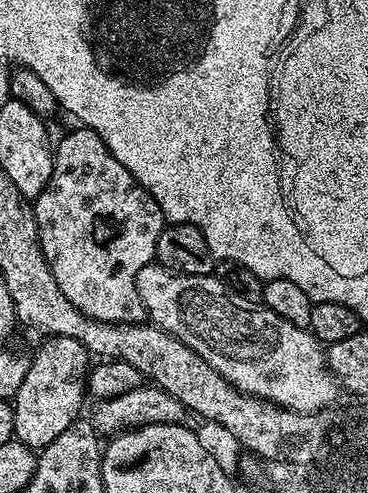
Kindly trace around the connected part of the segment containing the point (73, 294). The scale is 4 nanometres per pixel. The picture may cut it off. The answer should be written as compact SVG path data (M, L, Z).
M85 128L77 129L72 131L71 134L64 135L59 142L57 139L54 146L52 176L48 180L42 195L33 203L34 219L38 222L42 251L52 268L52 276L56 276L56 284L60 284L60 292L64 292L64 296L68 300L72 300L72 304L76 304L76 308L80 308L80 312L84 312L84 316L88 316L92 320L100 320L101 322L117 322L119 324L123 322L145 323L148 315L144 304L140 300L140 292L136 288L136 276L140 276L142 268L151 265L155 261L156 240L160 240L160 232L164 225L162 210L156 204L154 197L134 179L132 172L128 172L128 168L124 168L124 164L120 164L120 160L116 160L116 156L112 156L112 152L106 147L104 140L100 140L100 136L96 132Z

